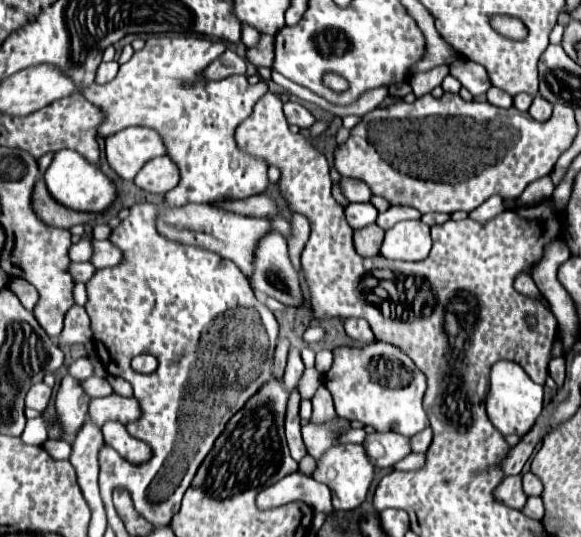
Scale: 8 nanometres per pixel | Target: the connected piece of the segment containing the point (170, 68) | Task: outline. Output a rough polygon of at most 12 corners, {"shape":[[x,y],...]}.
{"shape":[[149,37],[81,87],[109,137],[159,131],[181,169],[163,199],[247,199],[271,183],[235,129],[266,82],[203,77],[225,49]]}

